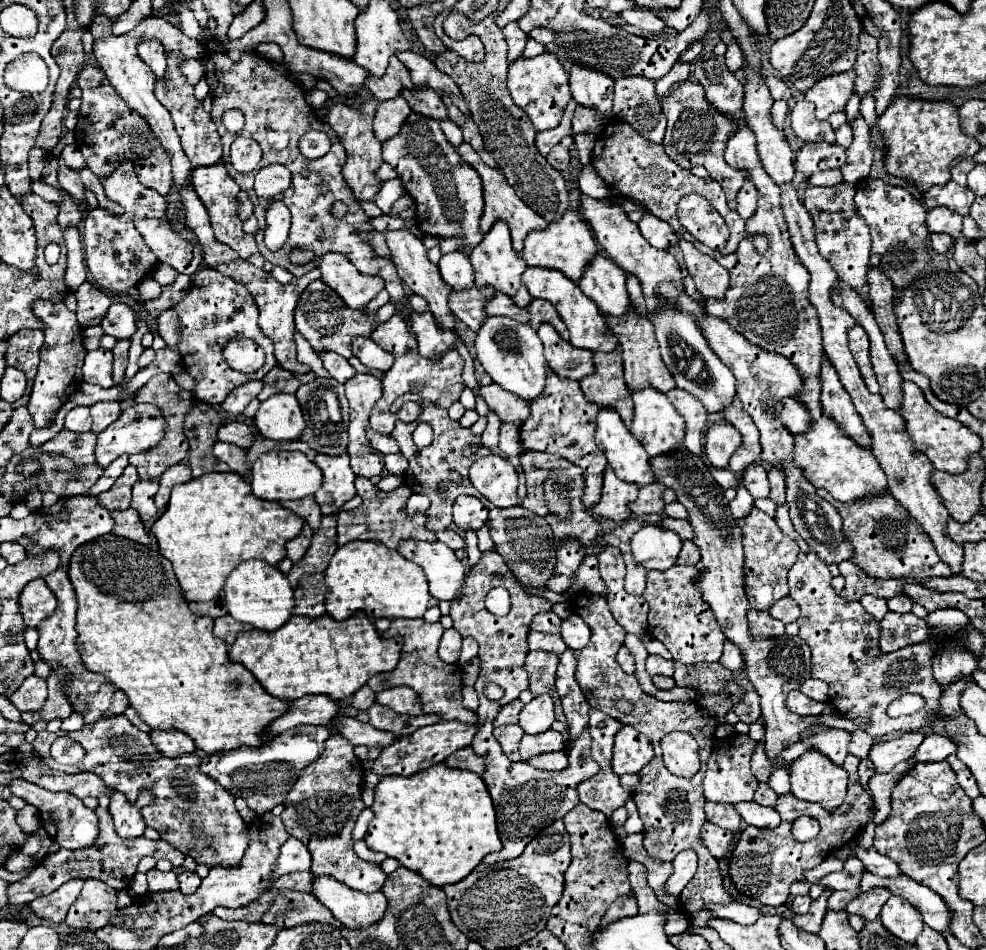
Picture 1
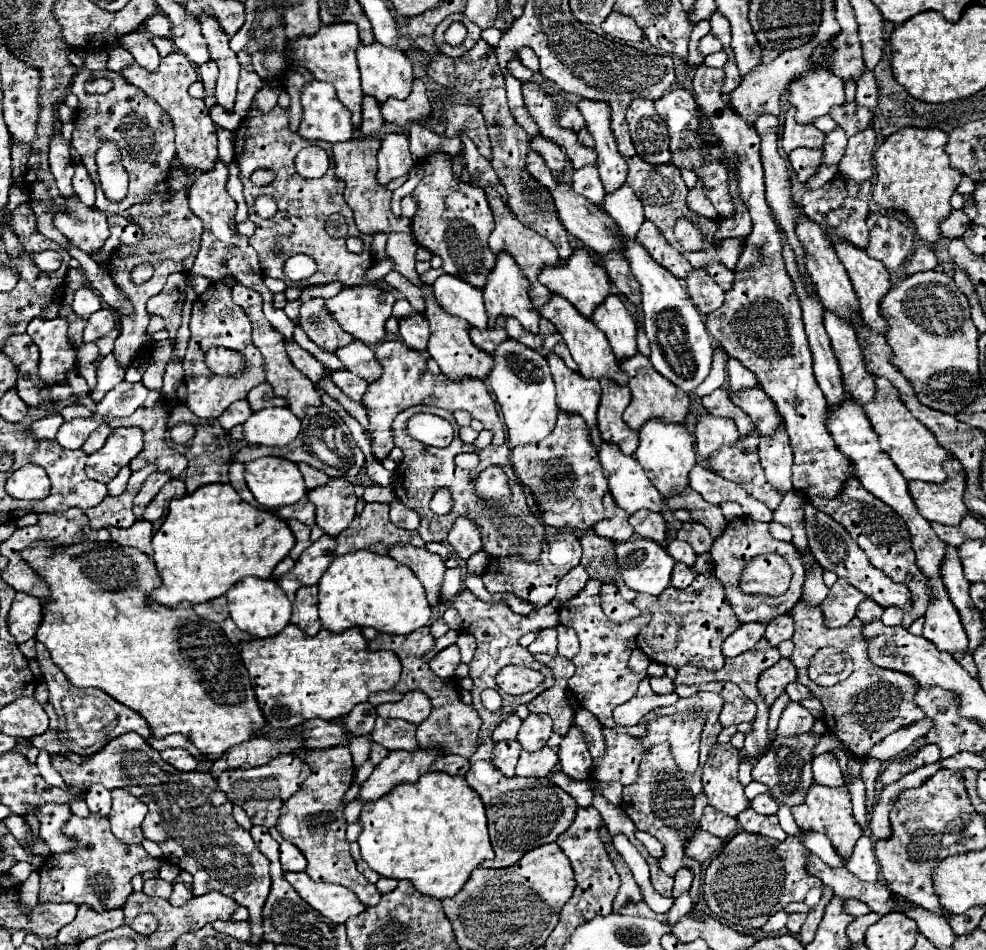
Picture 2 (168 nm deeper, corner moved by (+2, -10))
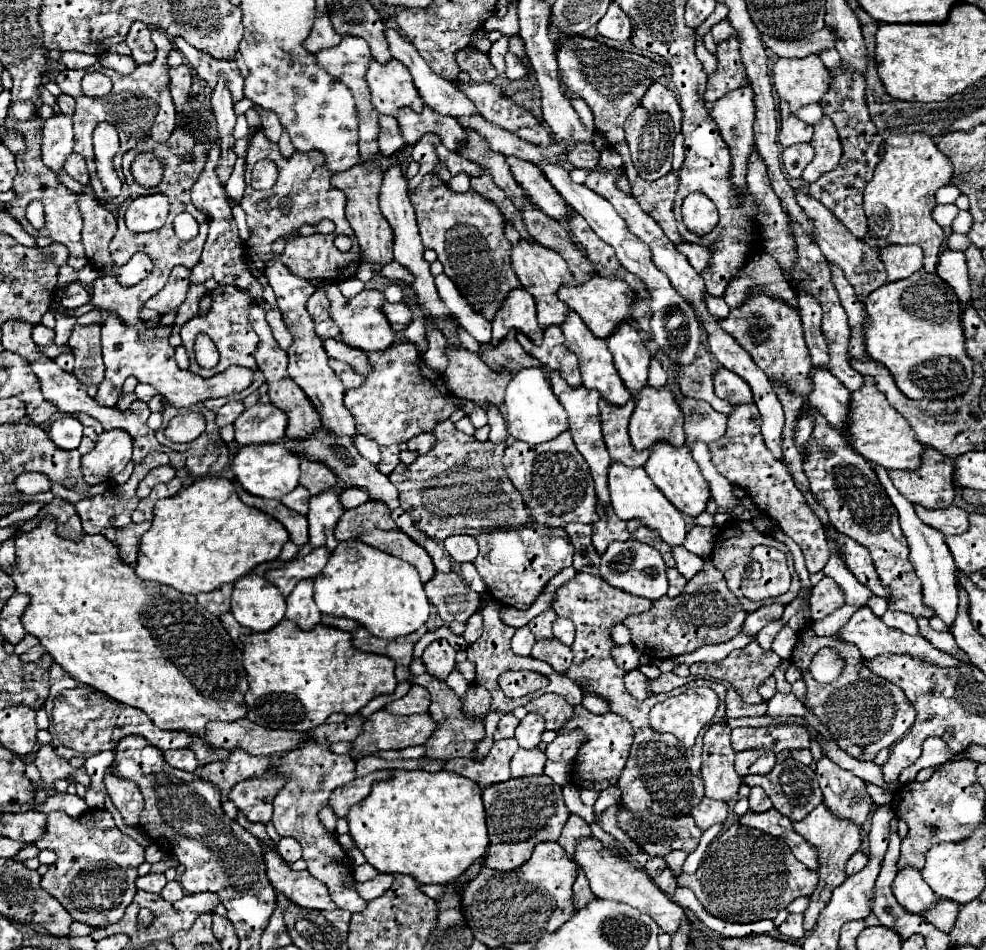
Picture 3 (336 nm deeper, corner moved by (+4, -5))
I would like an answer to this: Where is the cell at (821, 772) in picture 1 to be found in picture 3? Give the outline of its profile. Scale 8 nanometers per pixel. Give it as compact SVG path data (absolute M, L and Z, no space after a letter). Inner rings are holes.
M820 803L814 811L810 811L810 815L806 815L806 819L792 823L794 831L798 831L806 841L810 841L814 847L818 847L820 851L820 883L816 887L816 891L810 897L810 905L804 911L804 931L810 933L816 925L816 919L820 915L820 911L826 907L826 903L830 901L832 889L838 887L844 879L846 879L846 861L860 849L860 827L854 827L854 823L850 823L848 819L838 819L834 813L830 813L830 809Z

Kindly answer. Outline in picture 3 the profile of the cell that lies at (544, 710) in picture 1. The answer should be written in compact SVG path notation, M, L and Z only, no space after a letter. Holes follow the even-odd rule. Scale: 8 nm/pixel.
M528 713L516 727L516 739L524 749L538 747L542 741L542 733L544 733L544 719L538 717L536 713Z

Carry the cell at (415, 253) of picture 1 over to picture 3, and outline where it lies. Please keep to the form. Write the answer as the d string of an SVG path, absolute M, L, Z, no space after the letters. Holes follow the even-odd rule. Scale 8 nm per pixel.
M446 345L444 353L448 357L444 381L456 397L470 399L478 405L500 405L504 401L504 387L510 381L508 369L490 369L480 361L478 353L472 353L466 347Z

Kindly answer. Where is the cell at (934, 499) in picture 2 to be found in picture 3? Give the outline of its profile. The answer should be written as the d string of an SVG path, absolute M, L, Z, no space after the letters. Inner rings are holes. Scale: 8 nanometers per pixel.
M926 447L922 453L922 467L918 471L888 471L896 489L914 505L922 505L926 509L946 509L952 505L956 495L956 485L952 481L954 461L932 447Z

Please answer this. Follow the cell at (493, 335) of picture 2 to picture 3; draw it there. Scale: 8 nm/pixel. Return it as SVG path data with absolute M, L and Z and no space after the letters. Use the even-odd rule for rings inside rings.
M514 331L506 337L506 343L498 343L498 345L482 343L480 347L482 347L482 351L480 351L482 361L490 363L490 367L494 371L498 371L500 367L506 367L508 371L514 371L520 365L522 367L538 365L538 361L532 355L526 355L526 351L522 349L522 345L516 341L516 333Z

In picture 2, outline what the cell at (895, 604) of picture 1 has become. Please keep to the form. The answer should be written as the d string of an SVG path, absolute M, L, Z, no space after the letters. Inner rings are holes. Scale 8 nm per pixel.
M884 608L884 614L882 614L882 622L888 624L888 626L900 626L900 620L902 620L902 610L900 608Z

